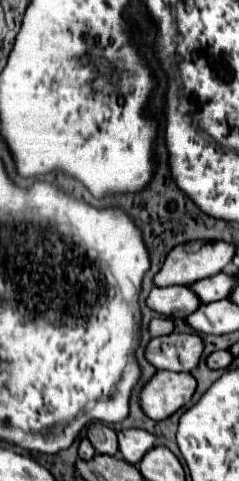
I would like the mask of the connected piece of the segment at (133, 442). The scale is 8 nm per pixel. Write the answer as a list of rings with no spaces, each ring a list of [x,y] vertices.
[[[121,430],[119,432],[119,454],[125,462],[137,464],[149,448],[155,446],[155,436],[145,430]]]

